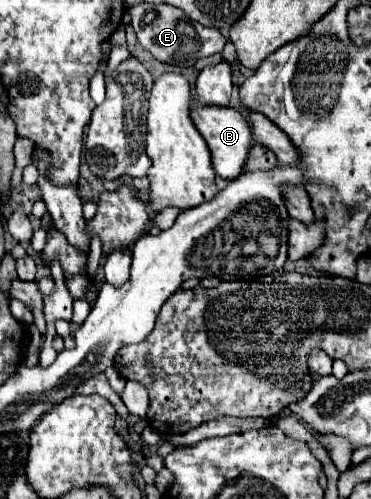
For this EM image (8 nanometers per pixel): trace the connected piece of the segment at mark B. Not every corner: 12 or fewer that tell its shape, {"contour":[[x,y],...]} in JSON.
{"contour":[[192,105],[216,175],[242,175],[252,129],[234,107]]}

